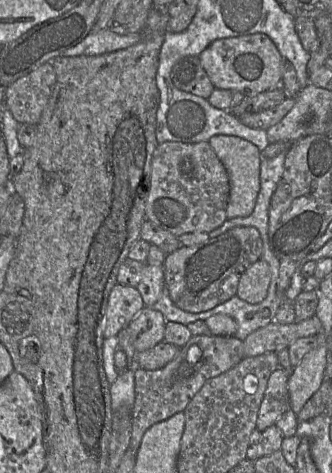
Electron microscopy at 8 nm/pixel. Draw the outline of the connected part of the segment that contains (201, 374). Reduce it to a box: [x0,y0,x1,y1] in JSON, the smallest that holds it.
[130,336,244,453]

